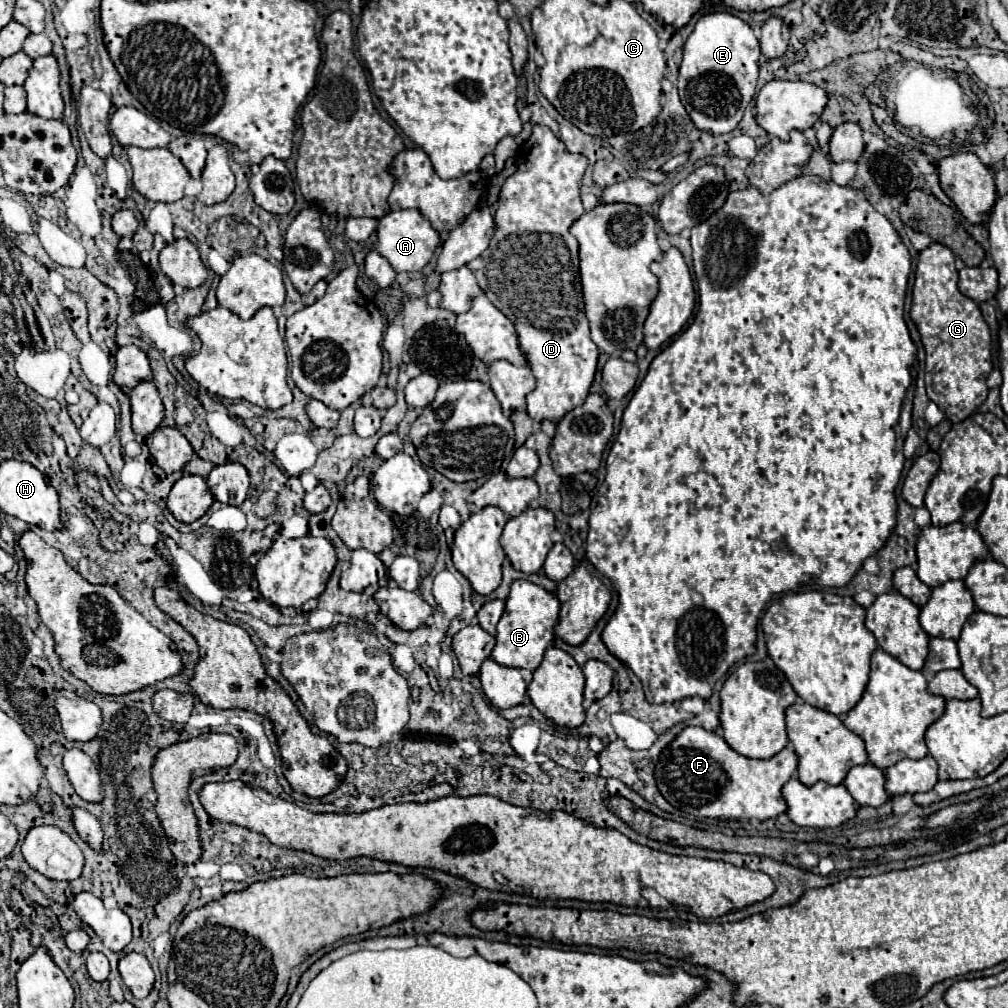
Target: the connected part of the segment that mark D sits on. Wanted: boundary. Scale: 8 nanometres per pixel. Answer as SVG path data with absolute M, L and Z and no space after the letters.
M535 125L533 135L525 143L531 143L531 151L517 165L517 171L505 179L499 193L499 209L495 213L497 229L491 245L467 267L477 277L489 301L511 319L517 329L519 347L537 379L537 387L527 395L527 413L537 421L559 421L567 411L585 403L599 359L599 349L589 335L589 319L581 293L579 247L577 239L569 233L571 225L585 213L579 199L579 181L587 169L587 157L569 153L545 125Z

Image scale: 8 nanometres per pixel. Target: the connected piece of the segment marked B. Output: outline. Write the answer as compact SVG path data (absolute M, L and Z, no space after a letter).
M515 581L511 585L511 593L505 603L505 611L497 623L497 645L491 653L491 659L495 659L499 665L505 667L517 667L535 671L545 655L545 649L553 641L553 627L557 623L559 615L559 599L545 591L543 587L531 583L531 581Z

